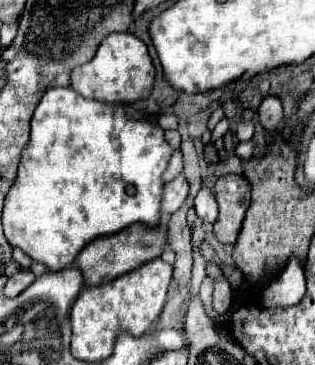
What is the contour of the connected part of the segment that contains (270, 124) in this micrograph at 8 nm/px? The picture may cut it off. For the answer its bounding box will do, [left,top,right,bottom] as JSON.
[258,97,282,131]

